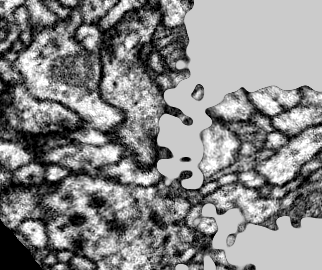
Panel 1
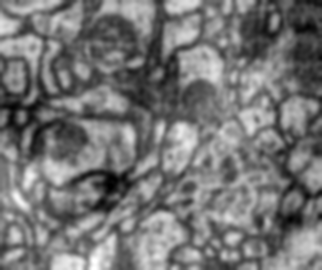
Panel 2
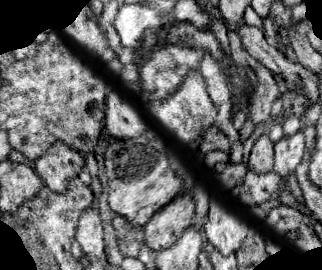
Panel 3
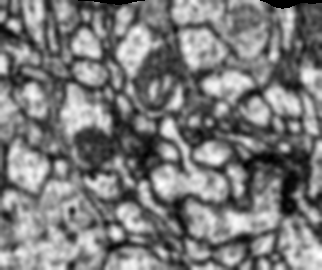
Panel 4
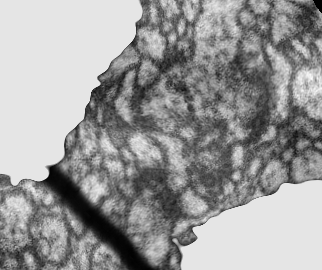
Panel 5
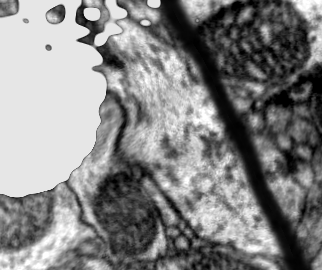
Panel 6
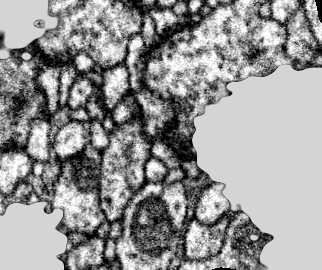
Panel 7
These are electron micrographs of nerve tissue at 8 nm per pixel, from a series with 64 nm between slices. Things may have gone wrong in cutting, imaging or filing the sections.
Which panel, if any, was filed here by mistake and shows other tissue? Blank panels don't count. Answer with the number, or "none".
6

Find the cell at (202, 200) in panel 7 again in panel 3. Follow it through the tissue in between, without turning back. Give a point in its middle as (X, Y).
(255, 189)

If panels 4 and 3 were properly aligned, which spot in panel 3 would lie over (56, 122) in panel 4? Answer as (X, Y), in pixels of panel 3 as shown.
(105, 198)

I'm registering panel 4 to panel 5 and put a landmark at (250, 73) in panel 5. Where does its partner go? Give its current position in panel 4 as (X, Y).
(295, 192)

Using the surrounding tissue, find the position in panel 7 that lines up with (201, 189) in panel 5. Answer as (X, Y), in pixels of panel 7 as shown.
(170, 154)

